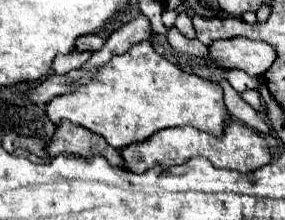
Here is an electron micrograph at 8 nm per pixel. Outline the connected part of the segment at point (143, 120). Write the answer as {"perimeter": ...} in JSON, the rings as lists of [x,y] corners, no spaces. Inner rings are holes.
{"perimeter":[[[149,40],[131,46],[125,54],[113,56],[113,60],[97,70],[91,82],[77,82],[73,86],[73,92],[55,96],[47,102],[45,108],[49,120],[53,124],[59,124],[61,120],[81,124],[107,138],[117,150],[129,144],[139,144],[155,132],[171,126],[193,126],[215,136],[221,136],[225,128],[223,120],[227,118],[227,108],[221,86],[173,66],[153,50]]]}

